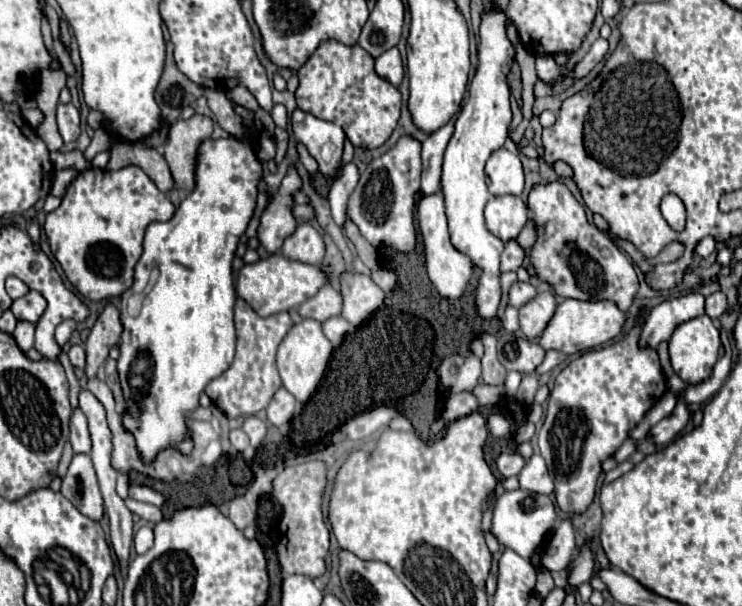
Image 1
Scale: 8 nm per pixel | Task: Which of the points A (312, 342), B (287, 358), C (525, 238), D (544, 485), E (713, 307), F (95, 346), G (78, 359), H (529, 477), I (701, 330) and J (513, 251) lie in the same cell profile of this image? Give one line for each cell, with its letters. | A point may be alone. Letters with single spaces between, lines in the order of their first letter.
A B
C
D H
E
F
G
I
J

